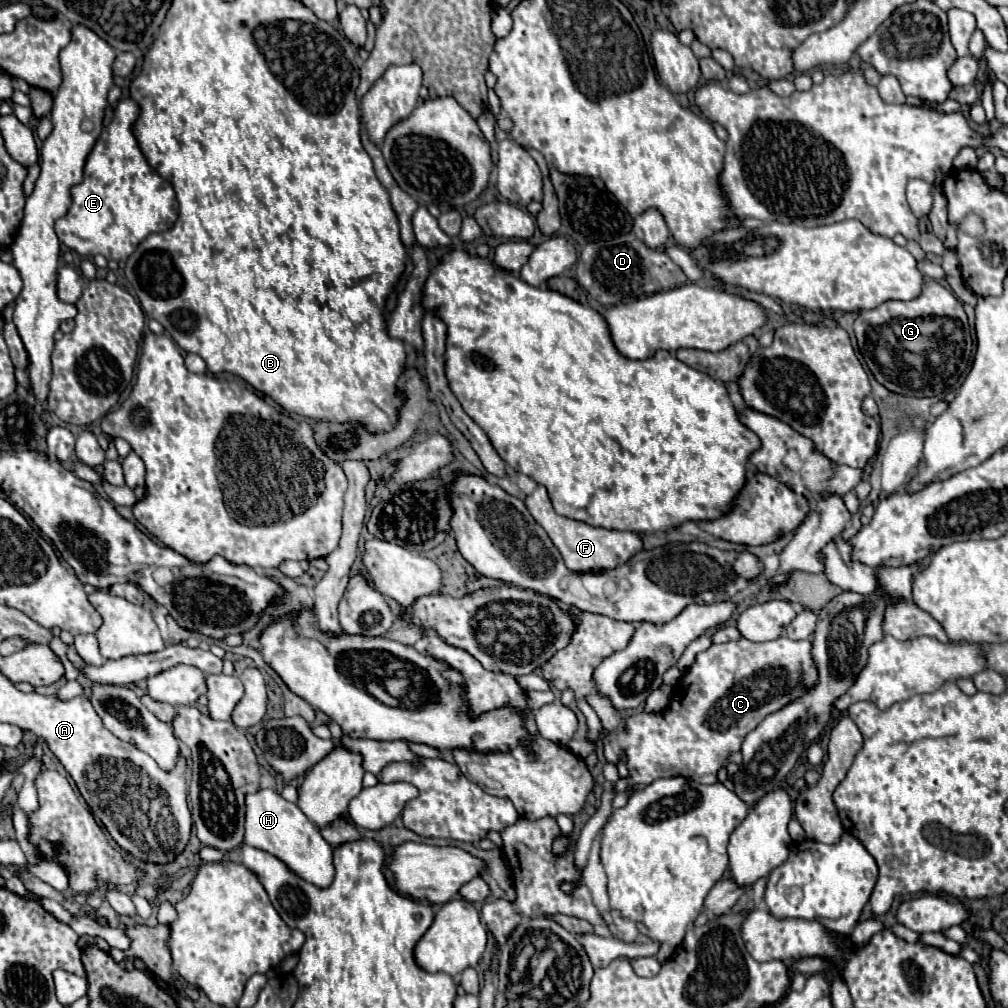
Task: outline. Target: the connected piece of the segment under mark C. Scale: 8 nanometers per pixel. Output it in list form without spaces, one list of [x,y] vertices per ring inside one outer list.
[[[786,636],[768,642],[750,642],[740,638],[736,642],[710,646],[706,652],[700,652],[692,664],[692,668],[680,678],[678,686],[672,692],[670,704],[656,714],[634,714],[626,718],[626,728],[618,734],[606,736],[604,740],[604,756],[612,762],[612,744],[620,750],[626,750],[628,760],[628,776],[620,778],[614,784],[614,792],[624,792],[628,788],[642,790],[658,778],[684,776],[702,784],[716,782],[718,768],[728,760],[732,752],[738,752],[746,734],[752,732],[768,714],[780,710],[780,706],[788,704],[792,698],[798,698],[818,682],[818,670],[812,666],[810,656],[810,640],[794,642]]]

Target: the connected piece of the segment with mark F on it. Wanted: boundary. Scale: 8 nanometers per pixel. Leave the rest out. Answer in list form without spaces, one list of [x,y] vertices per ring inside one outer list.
[[[538,486],[526,500],[526,506],[534,520],[546,530],[554,546],[560,550],[566,566],[574,572],[600,572],[600,570],[610,570],[616,566],[626,564],[636,552],[644,548],[642,538],[636,532],[620,532],[620,530],[606,530],[606,528],[594,528],[586,522],[578,522],[566,516],[556,514],[548,492],[544,486]]]

